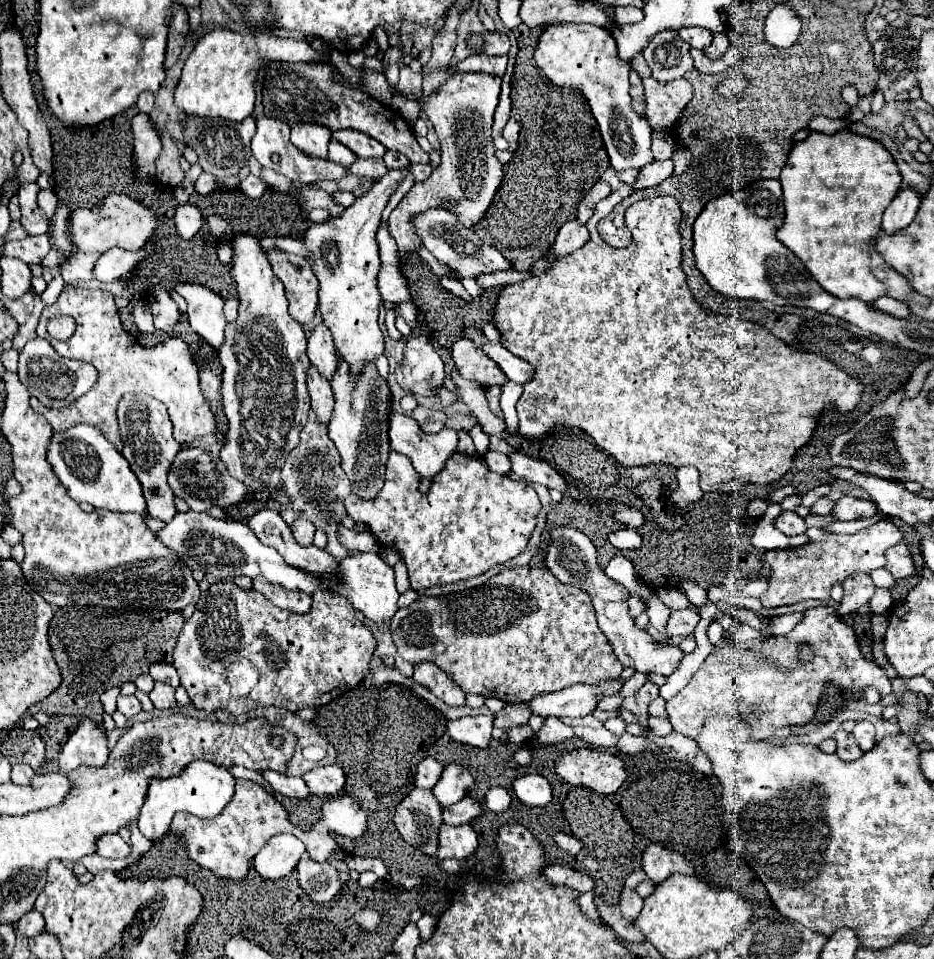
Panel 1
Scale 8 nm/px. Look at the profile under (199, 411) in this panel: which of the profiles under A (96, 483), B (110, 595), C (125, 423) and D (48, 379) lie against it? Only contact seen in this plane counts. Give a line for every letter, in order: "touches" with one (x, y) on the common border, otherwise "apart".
A: touches (95, 427)
B: touches (40, 414)
C: touches (148, 396)
D: touches (68, 358)

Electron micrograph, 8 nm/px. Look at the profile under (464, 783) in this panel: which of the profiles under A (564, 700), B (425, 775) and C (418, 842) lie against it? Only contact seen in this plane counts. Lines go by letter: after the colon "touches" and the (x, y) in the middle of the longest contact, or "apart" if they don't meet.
A: apart
B: touches (439, 777)
C: touches (436, 799)

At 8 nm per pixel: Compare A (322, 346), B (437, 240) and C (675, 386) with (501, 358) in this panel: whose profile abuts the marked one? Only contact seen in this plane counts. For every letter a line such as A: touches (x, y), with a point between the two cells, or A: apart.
A: apart
B: apart
C: touches (521, 359)

